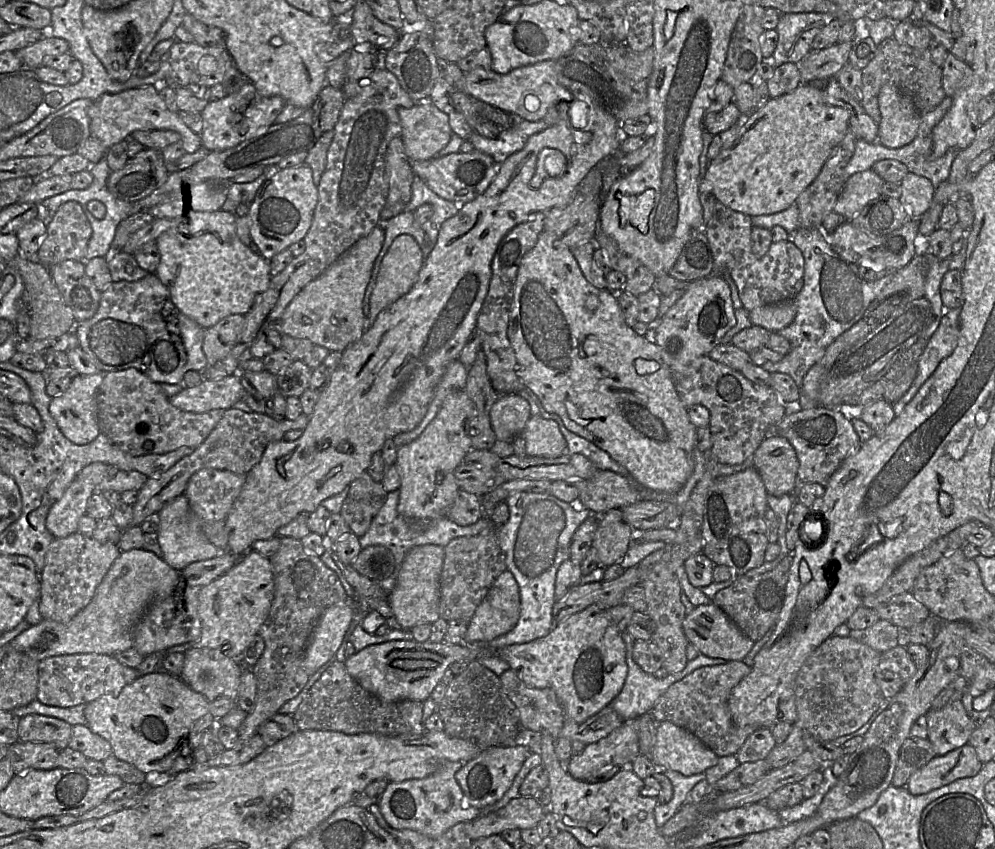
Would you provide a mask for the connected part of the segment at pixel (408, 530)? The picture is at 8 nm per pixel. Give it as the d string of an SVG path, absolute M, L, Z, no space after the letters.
M399 491L389 492L384 505L372 520L369 530L359 538L362 549L369 546L381 545L388 548L395 558L394 572L390 577L379 583L386 593L390 593L395 588L403 559L412 548L428 544L444 548L455 538L479 535L483 531L489 531L491 525L494 525L487 516L483 516L475 524L469 526L460 526L447 517L439 517L428 521L409 520L398 513L398 501Z

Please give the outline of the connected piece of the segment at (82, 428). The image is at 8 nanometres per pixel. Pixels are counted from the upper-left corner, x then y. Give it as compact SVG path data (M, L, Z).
M101 372L77 375L64 393L51 399L51 416L63 435L75 445L89 444L100 434L96 392L102 381Z

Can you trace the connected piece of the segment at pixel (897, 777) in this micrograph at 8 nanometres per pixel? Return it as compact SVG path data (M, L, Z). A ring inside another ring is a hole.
M909 736L901 746L891 785L906 787L910 777L936 755L929 739Z

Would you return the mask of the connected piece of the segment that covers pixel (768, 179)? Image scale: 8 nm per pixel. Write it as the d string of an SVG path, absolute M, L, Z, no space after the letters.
M802 83L791 93L770 98L764 107L744 117L734 143L709 162L700 193L711 192L725 206L750 217L782 212L819 175L831 151L849 131L849 119L846 109L828 104L823 88L813 84Z

